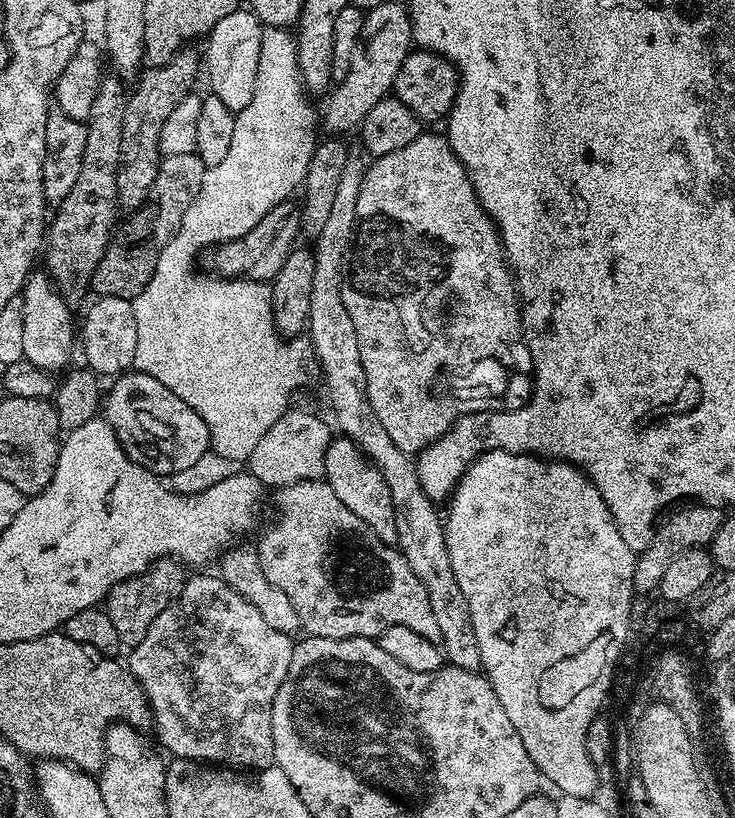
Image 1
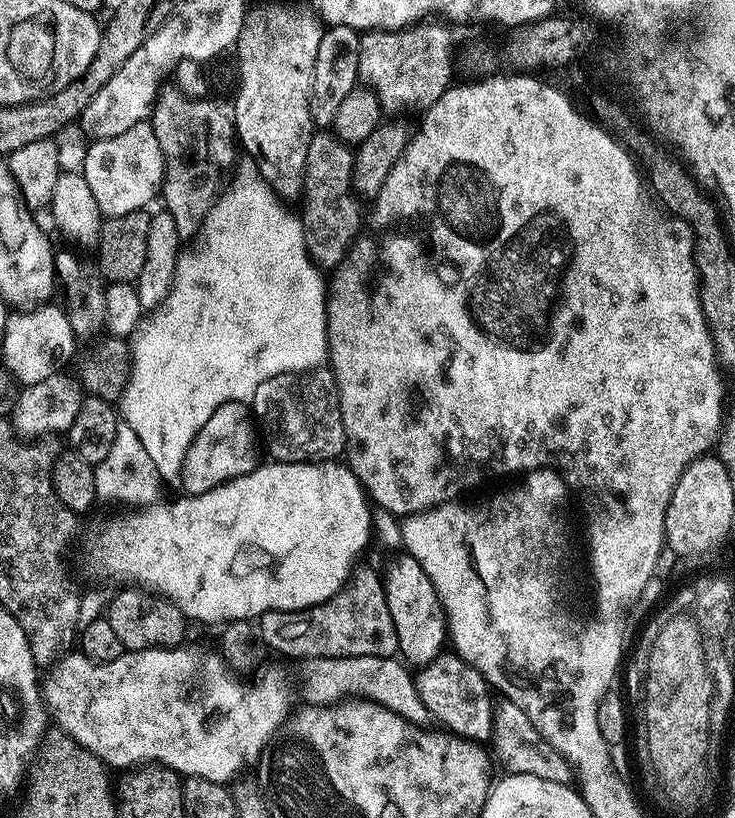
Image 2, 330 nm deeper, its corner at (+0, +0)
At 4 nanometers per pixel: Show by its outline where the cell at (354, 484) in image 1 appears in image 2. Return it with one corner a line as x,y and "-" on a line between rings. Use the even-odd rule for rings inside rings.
396,550
389,556
392,557
389,558
388,565
382,568
382,579
386,606
390,606
390,618
394,618
398,634
398,652
409,665
423,666
433,657
440,655
445,647
448,621
444,615
444,607
440,605
434,582
426,578
426,570
418,566
412,555
403,550

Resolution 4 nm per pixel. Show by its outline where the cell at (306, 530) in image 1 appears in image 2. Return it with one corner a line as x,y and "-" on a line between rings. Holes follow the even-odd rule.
357,567
344,582
344,587
326,602
315,604
313,608
303,608
293,612
273,610
263,612
258,618
258,635
269,649
284,656
294,656
298,661
310,658
350,658
351,656
390,656
398,652
398,634
394,618
390,618
390,606
386,606
384,581
381,573
372,568

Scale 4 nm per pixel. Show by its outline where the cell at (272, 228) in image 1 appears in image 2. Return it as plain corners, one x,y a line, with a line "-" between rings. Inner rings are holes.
328,130
317,131
306,150
302,181
304,245
312,263
321,270
339,266
362,228
361,201
352,190
353,155
353,149

